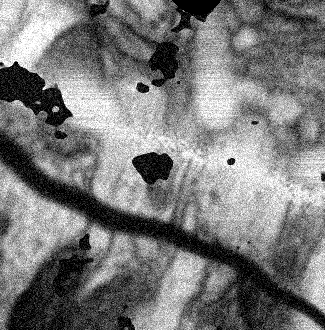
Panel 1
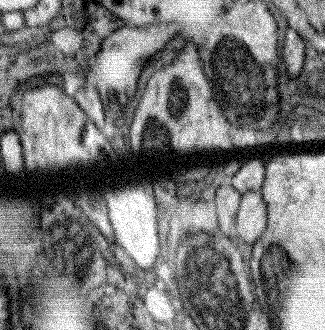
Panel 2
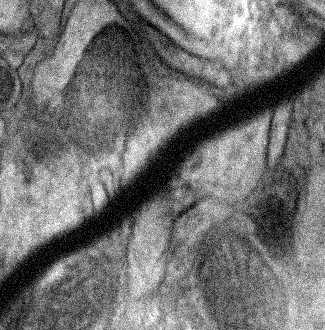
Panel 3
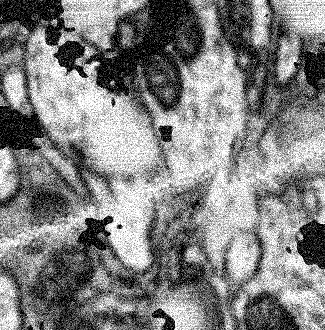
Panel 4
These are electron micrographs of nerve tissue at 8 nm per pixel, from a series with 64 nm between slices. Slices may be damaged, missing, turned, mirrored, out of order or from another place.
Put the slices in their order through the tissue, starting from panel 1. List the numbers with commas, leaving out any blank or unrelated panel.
1, 3, 2, 4

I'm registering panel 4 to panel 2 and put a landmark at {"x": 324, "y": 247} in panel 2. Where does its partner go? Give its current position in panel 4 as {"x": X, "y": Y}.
{"x": 314, "y": 296}

